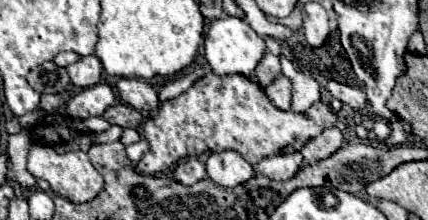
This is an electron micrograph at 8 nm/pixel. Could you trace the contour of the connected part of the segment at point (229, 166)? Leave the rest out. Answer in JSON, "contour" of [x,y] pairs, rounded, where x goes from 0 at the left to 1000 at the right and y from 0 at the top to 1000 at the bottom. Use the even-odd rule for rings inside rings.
{"contour":[[[544,682],[498,691],[479,755],[488,809],[526,855],[558,845],[582,809],[591,809],[591,755],[558,691]]]}

